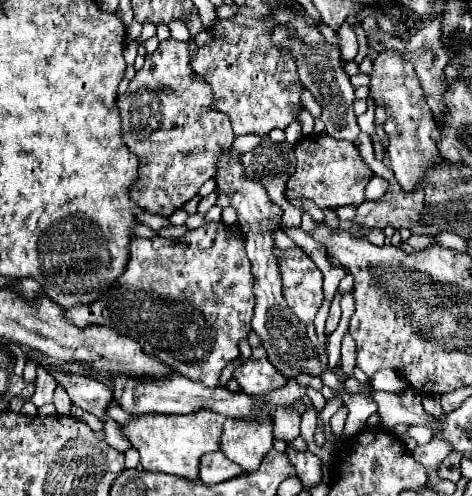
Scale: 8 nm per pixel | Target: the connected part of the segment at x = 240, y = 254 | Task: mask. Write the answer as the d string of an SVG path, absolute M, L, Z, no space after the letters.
M204 223L188 231L176 241L168 239L142 239L130 245L130 263L116 279L112 289L90 305L76 305L66 309L68 321L78 327L100 323L116 329L118 333L136 339L144 353L154 355L158 361L172 367L176 373L200 381L206 387L218 387L220 373L228 361L240 357L238 343L252 331L250 321L254 313L254 275L248 255L244 253L242 229L228 229L224 223Z

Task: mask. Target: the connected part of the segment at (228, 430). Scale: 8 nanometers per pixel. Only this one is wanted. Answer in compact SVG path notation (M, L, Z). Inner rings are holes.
M252 417L226 419L220 443L224 455L250 473L260 467L260 461L272 449L272 441L272 421L268 417Z

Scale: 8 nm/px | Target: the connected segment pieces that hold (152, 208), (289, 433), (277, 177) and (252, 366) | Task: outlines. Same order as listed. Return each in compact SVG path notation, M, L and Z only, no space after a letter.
M166 39L160 47L146 57L146 63L136 71L130 87L118 97L118 109L122 117L124 143L140 161L140 179L132 187L132 199L140 209L170 217L180 209L192 195L198 193L202 183L214 177L214 157L220 149L228 149L234 141L230 121L218 109L212 109L212 87L198 77L192 77L190 57L186 43L176 39Z
M280 409L274 415L274 437L280 441L292 441L300 435L300 415Z
M264 137L262 143L244 155L248 177L260 181L266 187L268 197L272 197L272 203L280 205L282 211L288 207L288 203L284 203L284 185L292 175L292 165L296 165L296 155L294 145L288 141L274 143Z
M246 359L236 371L234 379L240 383L242 391L248 395L266 395L278 387L284 387L288 383L288 377L284 377L268 359Z

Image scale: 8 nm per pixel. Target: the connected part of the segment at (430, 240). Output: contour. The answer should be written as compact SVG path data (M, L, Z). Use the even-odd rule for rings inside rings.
M412 235L408 239L408 245L412 249L424 249L424 247L430 247L436 243L436 237L434 235Z

